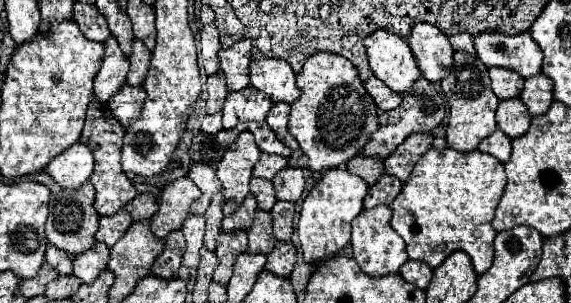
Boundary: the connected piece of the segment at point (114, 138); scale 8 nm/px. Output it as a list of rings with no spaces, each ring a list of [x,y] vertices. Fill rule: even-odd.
[[[93,96],[93,100],[89,102],[89,108],[87,108],[87,120],[85,120],[85,128],[81,134],[81,142],[87,144],[95,156],[95,168],[93,168],[91,182],[95,186],[95,210],[101,216],[111,216],[111,214],[119,212],[129,200],[133,200],[137,196],[137,190],[133,188],[131,180],[121,170],[123,134],[125,134],[125,128],[113,118],[113,114],[109,112],[109,106],[105,102],[99,102]]]

